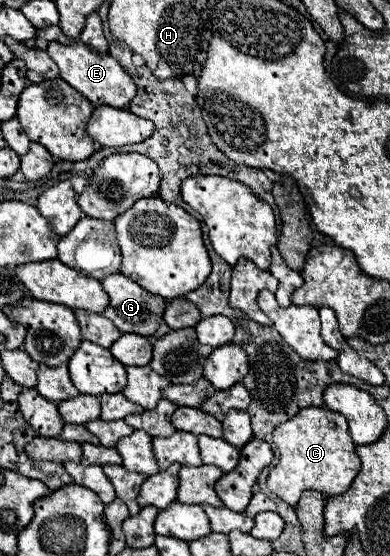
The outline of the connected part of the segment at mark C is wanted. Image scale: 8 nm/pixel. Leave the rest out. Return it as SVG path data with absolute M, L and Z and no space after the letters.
M308 407L306 411L300 411L294 419L278 425L274 429L274 445L280 449L280 461L270 469L268 475L268 489L280 497L290 507L296 507L300 495L308 489L320 491L324 497L336 497L350 489L350 483L360 473L360 457L356 453L356 445L350 437L348 423L342 415L336 415L334 411L326 407Z

